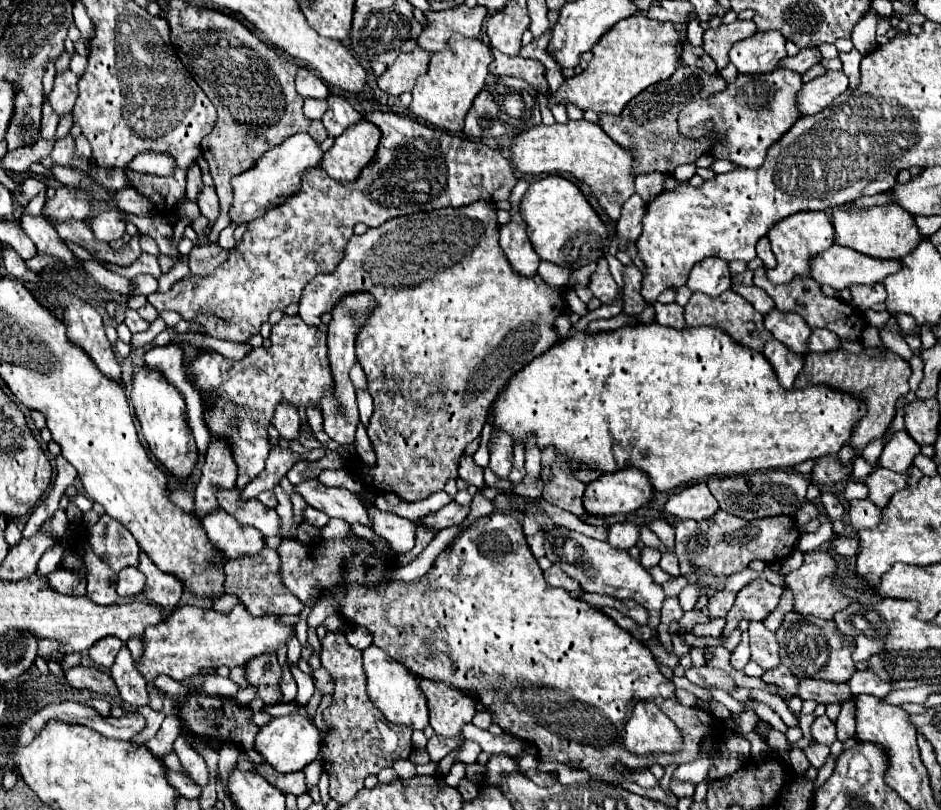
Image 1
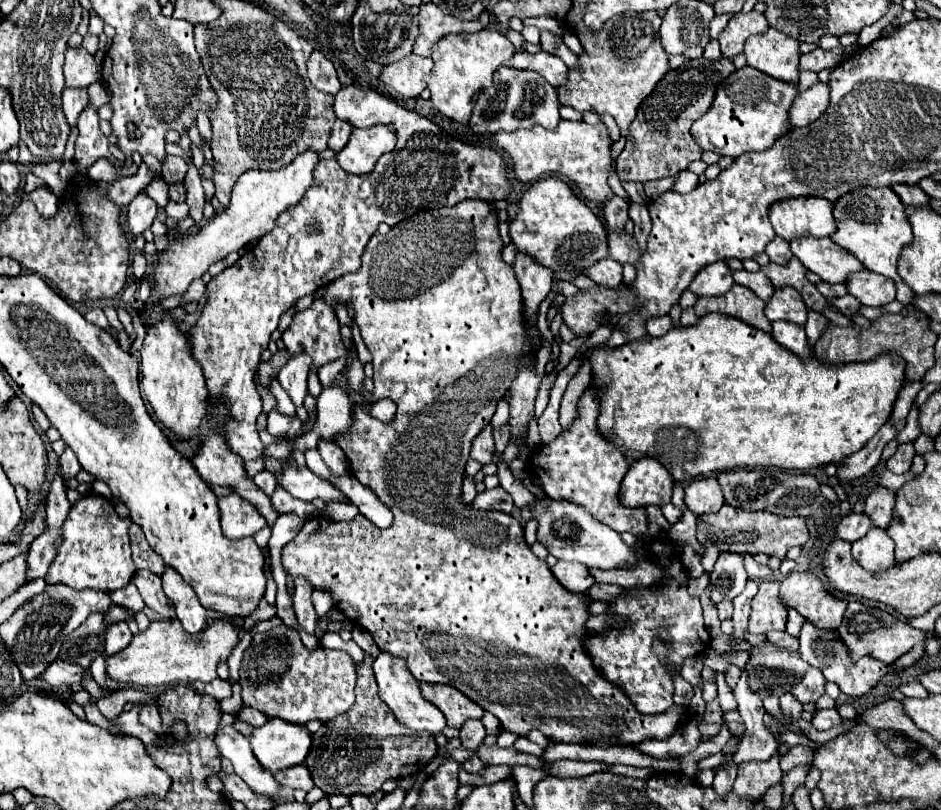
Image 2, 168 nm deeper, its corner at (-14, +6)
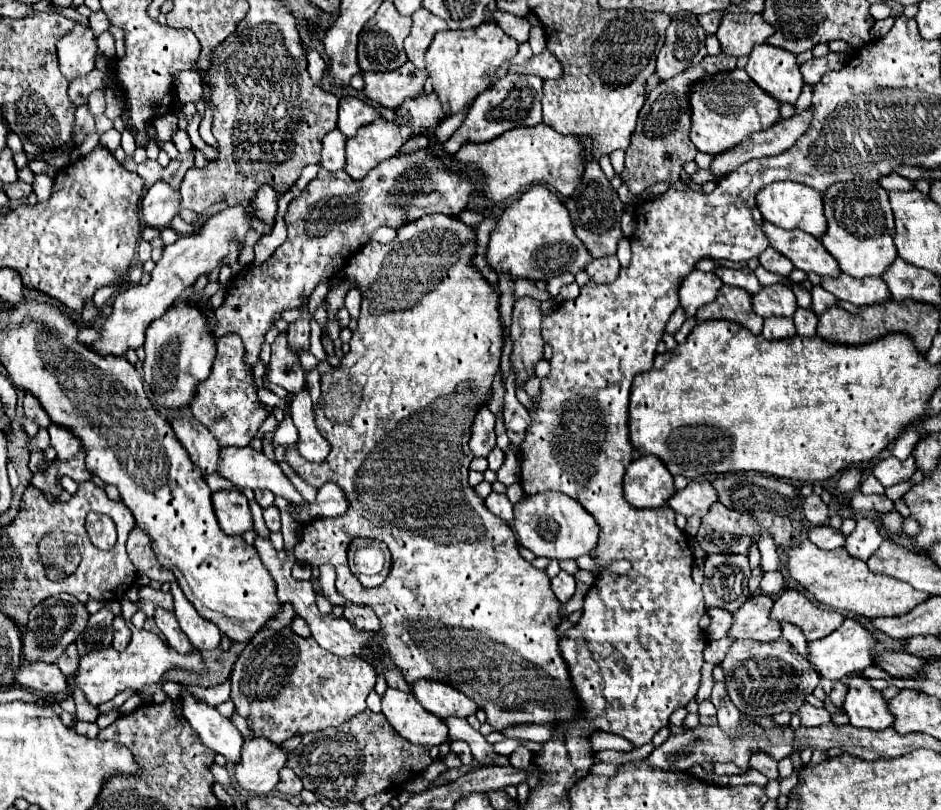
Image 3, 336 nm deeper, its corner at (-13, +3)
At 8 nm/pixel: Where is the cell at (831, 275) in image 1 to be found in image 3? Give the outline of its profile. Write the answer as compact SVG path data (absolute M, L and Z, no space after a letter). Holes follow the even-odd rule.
M763 222L763 232L767 234L769 246L789 258L795 268L819 276L839 276L841 270L835 266L835 258L823 250L823 244L815 236L801 230L783 230L771 222Z

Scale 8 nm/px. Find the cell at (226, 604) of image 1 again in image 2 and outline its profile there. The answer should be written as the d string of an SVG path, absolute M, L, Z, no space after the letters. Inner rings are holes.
M262 597L262 599L260 599L260 603L258 603L258 607L256 607L256 611L254 611L252 615L244 617L244 619L242 619L242 623L244 623L244 627L248 629L248 627L256 625L256 623L258 623L258 621L262 621L262 619L270 619L272 615L276 615L276 607L268 605L268 603L266 603L266 599Z

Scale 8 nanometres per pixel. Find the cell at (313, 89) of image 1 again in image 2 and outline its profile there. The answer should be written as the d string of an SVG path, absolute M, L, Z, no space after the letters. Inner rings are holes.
M314 51L308 59L308 79L318 91L326 95L336 95L342 89L332 61L326 59L320 51Z

